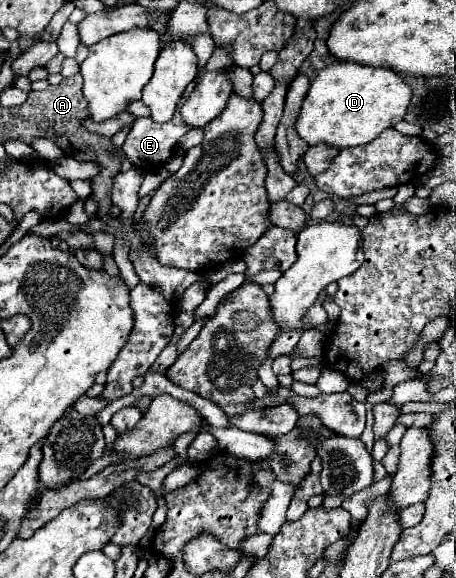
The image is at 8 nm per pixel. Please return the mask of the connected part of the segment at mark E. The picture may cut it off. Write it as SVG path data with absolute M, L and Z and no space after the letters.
M182 97L178 101L174 119L164 125L154 123L150 117L136 119L132 123L132 129L130 129L122 149L128 155L128 161L136 169L162 167L170 159L172 149L178 143L178 139L190 131L190 127L182 121L182 115L180 115L180 105L184 101L186 101L186 97Z

